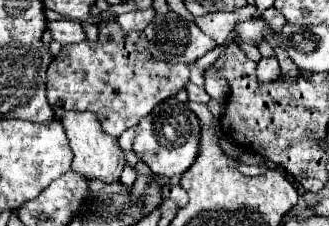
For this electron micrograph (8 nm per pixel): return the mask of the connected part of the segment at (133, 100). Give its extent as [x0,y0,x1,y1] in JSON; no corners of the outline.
[46,20,190,138]

